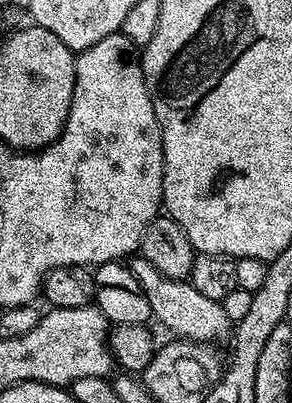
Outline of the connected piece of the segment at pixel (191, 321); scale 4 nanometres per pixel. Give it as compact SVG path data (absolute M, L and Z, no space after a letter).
M141 254L135 255L128 267L132 274L136 274L144 290L144 298L148 298L151 317L155 321L158 319L168 331L174 332L170 334L184 340L203 342L217 341L217 336L222 336L225 332L227 335L228 321L219 301L200 294L200 290L196 290L196 286L186 280L173 280L160 274L160 270L156 270L156 266L152 266L152 262L148 262Z

